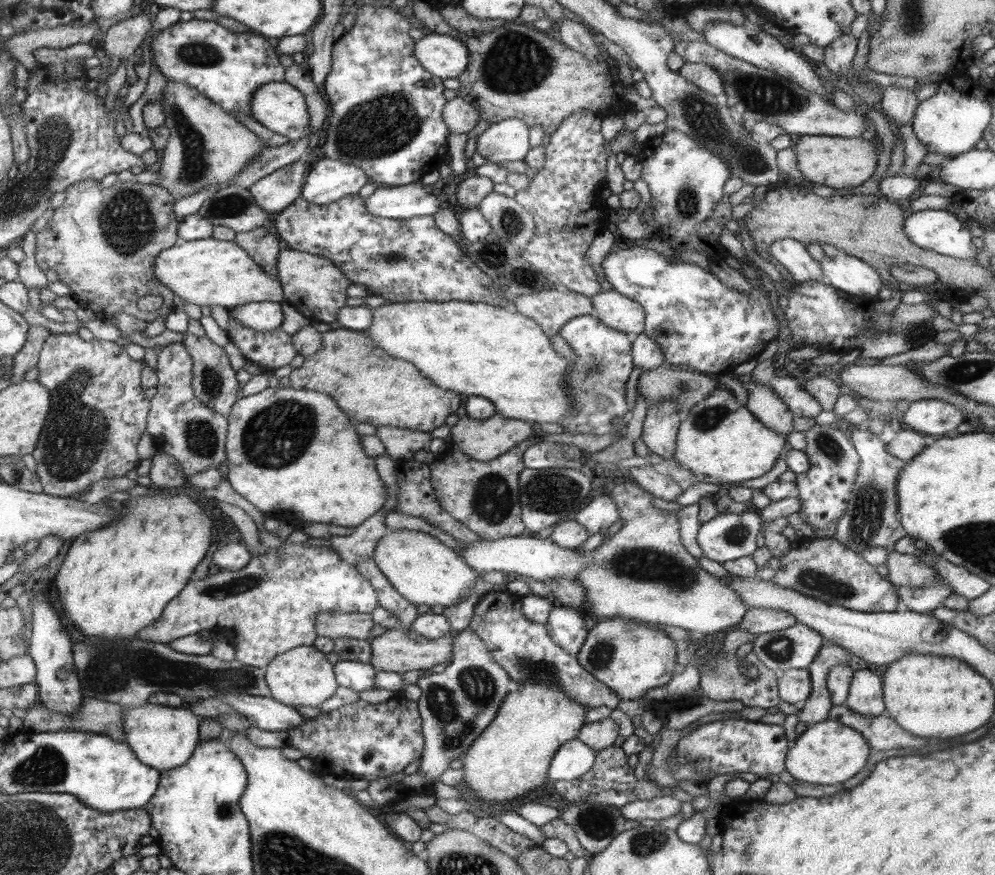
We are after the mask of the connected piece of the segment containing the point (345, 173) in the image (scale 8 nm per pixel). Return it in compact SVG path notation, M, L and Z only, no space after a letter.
M325 157L308 172L301 188L301 197L320 206L329 205L341 198L357 195L370 180L361 167Z

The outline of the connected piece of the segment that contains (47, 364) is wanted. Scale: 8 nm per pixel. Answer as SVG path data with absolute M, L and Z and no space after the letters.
M76 332L50 335L43 344L37 367L37 381L50 391L52 399L52 410L32 452L43 492L54 497L75 497L88 491L95 482L125 477L126 472L134 470L138 464L136 444L146 430L146 416L152 404L141 385L144 363L132 360L116 341L94 338L88 342Z

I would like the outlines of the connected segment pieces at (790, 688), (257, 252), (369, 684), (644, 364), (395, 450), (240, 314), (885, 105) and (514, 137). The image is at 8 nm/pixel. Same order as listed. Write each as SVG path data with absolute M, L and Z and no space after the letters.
M788 669L777 680L779 696L784 704L799 707L811 696L811 677L807 669Z
M259 227L249 232L236 233L234 241L249 252L270 275L277 274L277 260L281 254L280 236L270 234L266 228Z
M336 661L338 682L357 693L372 690L377 684L377 671L370 663Z
M644 333L631 337L631 354L634 367L641 370L641 376L647 372L654 372L660 366L667 363L662 353L662 348L656 344L655 339L646 336Z
M377 426L376 434L384 443L385 452L394 461L408 459L414 461L414 453L417 450L427 448L433 439L431 433L428 432L393 426Z
M252 302L229 308L229 314L238 322L254 330L276 330L284 322L284 310L278 302Z
M895 85L883 88L880 112L892 123L900 128L906 122L913 120L916 107L919 105L915 91Z
M517 118L491 124L477 136L476 150L487 162L521 161L530 150L529 126Z

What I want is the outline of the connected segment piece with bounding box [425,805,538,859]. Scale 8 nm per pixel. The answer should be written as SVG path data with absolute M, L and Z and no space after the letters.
M436 805L426 809L425 813L432 823L446 824L448 829L469 831L490 846L504 851L510 858L516 859L524 849L538 846L534 844L534 840L514 832L494 816L479 817L470 811L454 815L446 813Z

